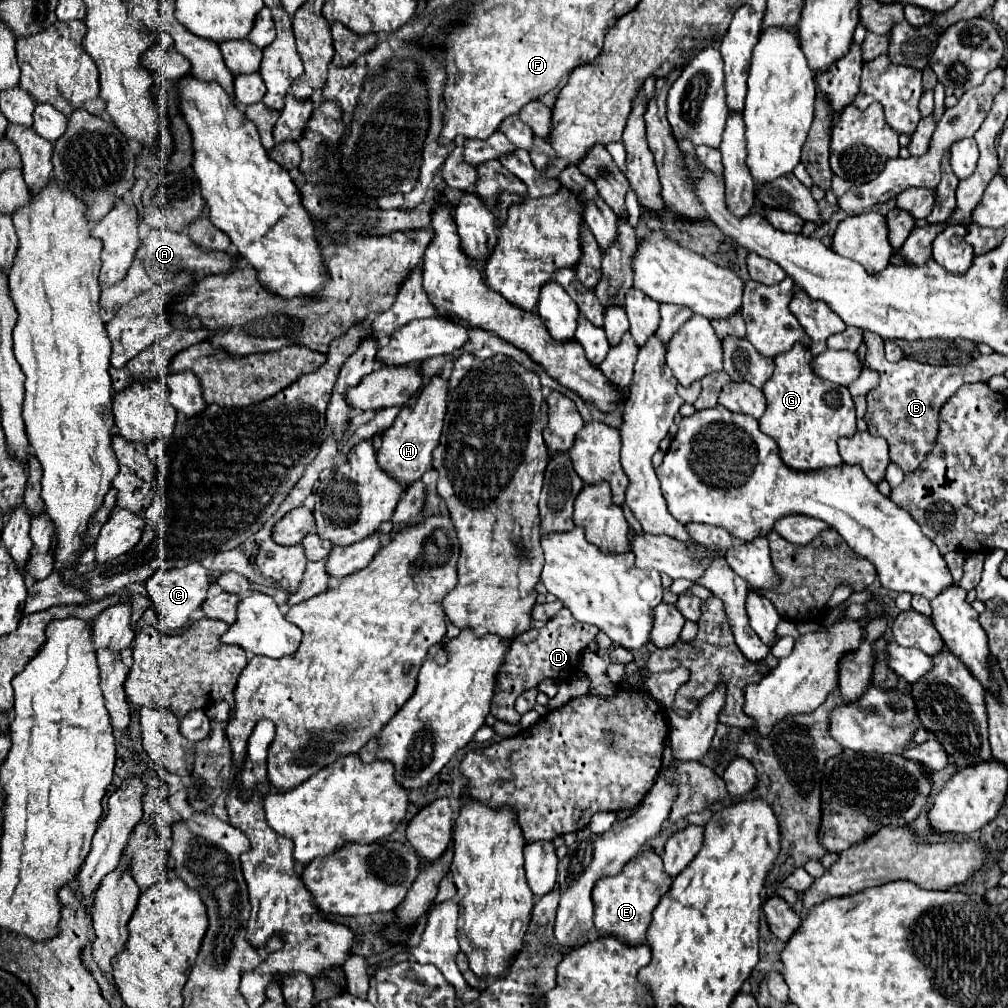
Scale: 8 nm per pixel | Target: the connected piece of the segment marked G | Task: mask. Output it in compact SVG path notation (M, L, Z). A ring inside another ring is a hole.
M794 346L794 350L774 358L776 368L764 388L768 408L758 420L760 430L778 444L782 462L800 472L840 466L842 458L836 442L842 436L852 438L856 434L856 414L850 392L844 386L822 382L814 370L810 370L810 358L812 354L806 346Z

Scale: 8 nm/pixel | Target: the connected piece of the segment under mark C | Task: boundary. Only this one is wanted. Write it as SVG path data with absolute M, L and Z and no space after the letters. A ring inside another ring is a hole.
M192 562L190 566L186 566L182 570L156 572L146 580L144 586L146 586L150 598L154 600L154 610L158 614L160 622L170 630L178 630L178 628L184 628L188 624L190 614L196 608L200 608L200 604L206 600L210 578L208 578L208 570L200 562Z

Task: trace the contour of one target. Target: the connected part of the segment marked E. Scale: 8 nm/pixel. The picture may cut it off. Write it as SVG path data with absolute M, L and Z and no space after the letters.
M642 850L634 856L618 876L600 878L592 890L594 902L594 926L600 936L614 936L624 944L638 946L646 938L646 930L652 920L652 910L660 898L670 890L672 878L664 872L662 858L654 850Z

